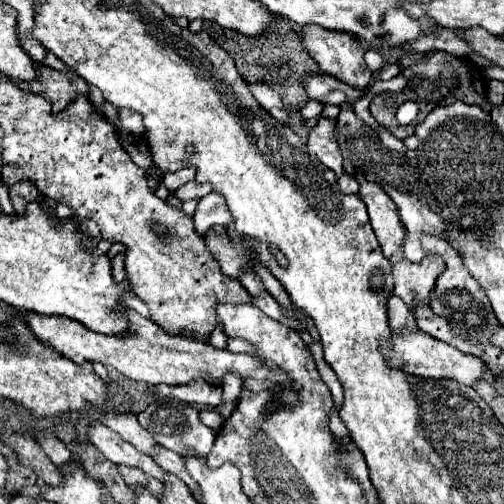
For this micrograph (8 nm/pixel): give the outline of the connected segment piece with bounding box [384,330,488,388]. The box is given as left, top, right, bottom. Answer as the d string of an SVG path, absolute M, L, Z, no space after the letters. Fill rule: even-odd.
M404 330L404 334L394 334L392 336L392 346L384 348L384 356L388 358L388 362L396 368L404 368L408 374L416 374L416 376L424 376L424 378L444 378L444 380L454 380L458 384L464 386L476 386L482 378L482 374L488 370L486 362L482 362L480 358L472 356L472 354L464 354L458 348L432 338L426 332L418 332L412 334L408 330Z

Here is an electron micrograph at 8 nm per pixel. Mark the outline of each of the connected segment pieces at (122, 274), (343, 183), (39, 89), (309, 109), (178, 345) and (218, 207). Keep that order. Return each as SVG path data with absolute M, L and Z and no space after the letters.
M118 254L118 256L112 258L112 276L118 282L126 278L126 268L124 268L124 256L122 254Z
M344 174L344 176L338 180L338 186L340 186L340 190L342 190L344 194L356 194L356 192L358 192L358 182L356 182L356 178L350 176L350 174Z
M36 66L36 70L40 72L40 78L36 78L36 82L18 82L18 86L46 98L52 104L52 112L62 112L78 98L78 78L72 70L60 72L48 66Z
M312 100L312 102L308 102L308 104L300 110L300 114L302 114L302 118L310 120L310 118L318 118L318 116L322 114L322 110L324 110L324 106L322 106L320 102Z
M128 310L128 320L130 320L132 334L126 338L120 338L120 336L106 336L106 334L92 332L92 330L84 328L80 322L72 322L70 318L28 314L28 326L34 332L34 336L42 344L52 346L56 352L60 352L74 364L100 362L108 368L116 368L120 374L124 374L130 380L146 382L150 386L156 386L156 384L186 386L194 380L206 380L206 378L222 382L224 374L228 374L228 372L238 374L242 380L272 378L272 370L254 356L232 354L228 350L214 348L208 342L192 340L186 336L172 336L172 334L164 332L158 324L154 324L152 320L142 318L134 310Z
M210 192L198 202L198 208L194 214L194 228L196 228L196 234L204 238L212 226L228 227L233 220L228 204L226 204L226 198L222 194Z

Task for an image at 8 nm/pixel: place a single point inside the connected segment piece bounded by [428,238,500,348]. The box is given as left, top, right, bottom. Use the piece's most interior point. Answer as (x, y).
(457, 297)

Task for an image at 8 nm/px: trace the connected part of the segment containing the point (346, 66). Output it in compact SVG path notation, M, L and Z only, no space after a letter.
M306 24L302 26L302 46L304 50L310 54L310 58L314 58L320 66L320 70L324 74L330 74L338 80L342 80L344 84L350 84L354 88L368 88L372 72L368 70L366 62L364 62L364 48L360 44L358 38L354 38L348 32L328 32L322 26L314 26L314 24Z

